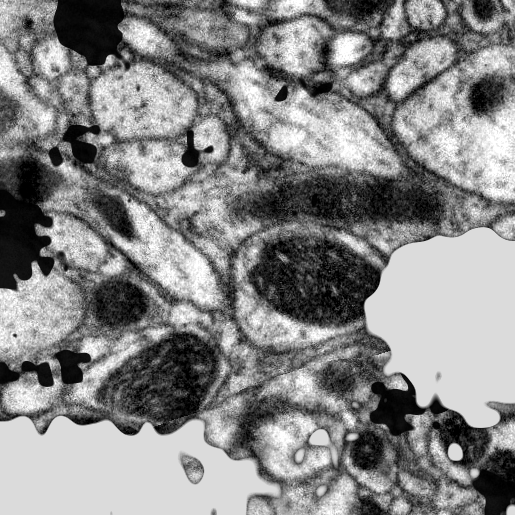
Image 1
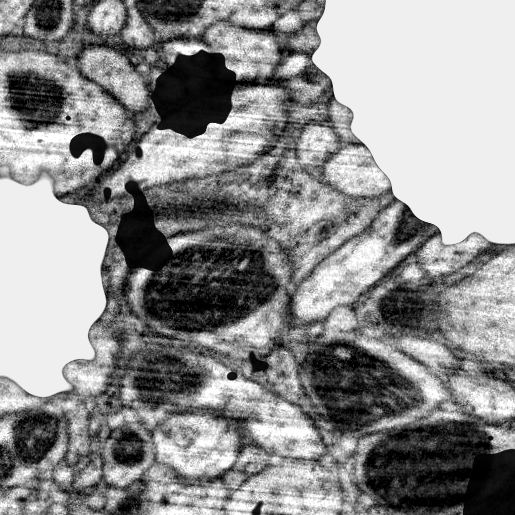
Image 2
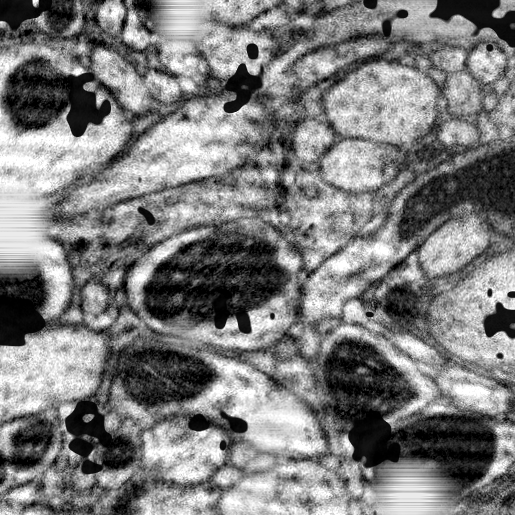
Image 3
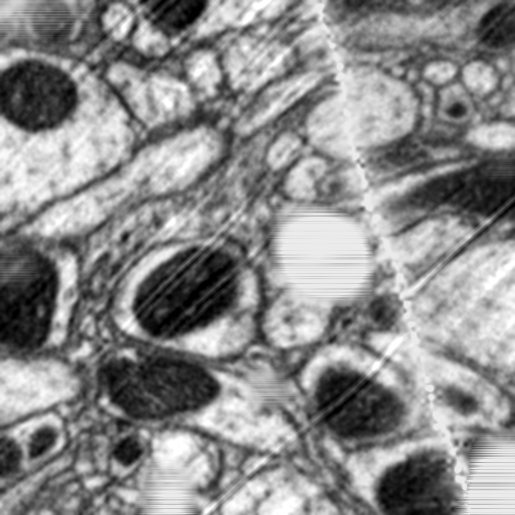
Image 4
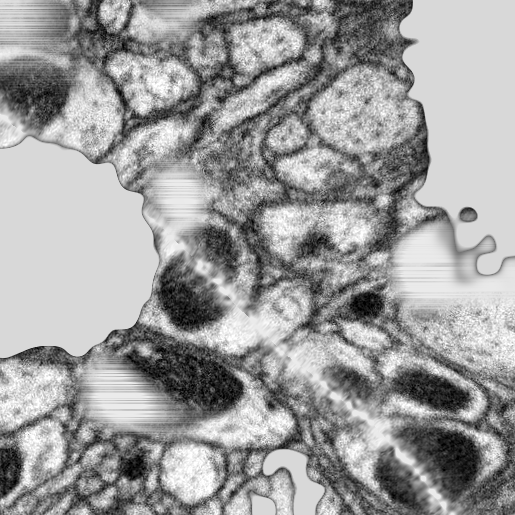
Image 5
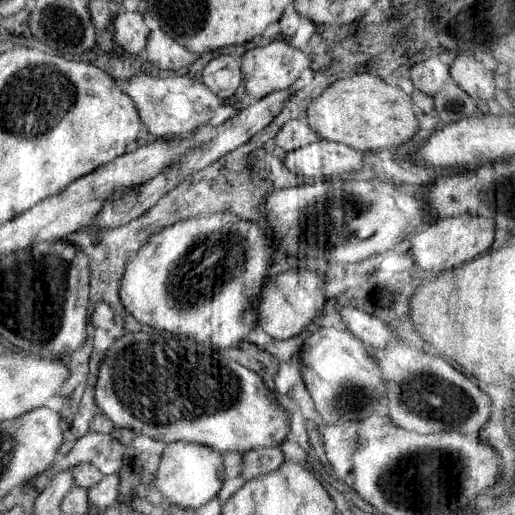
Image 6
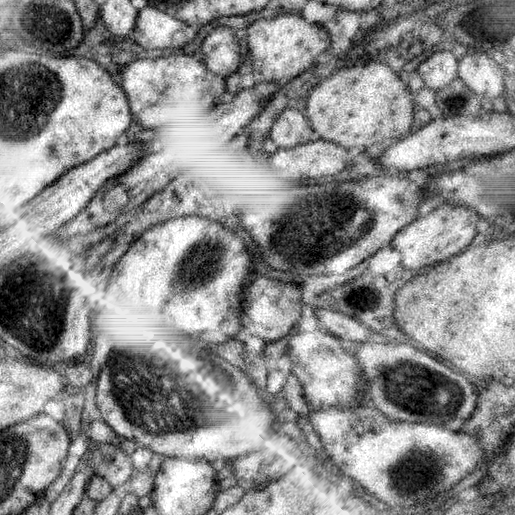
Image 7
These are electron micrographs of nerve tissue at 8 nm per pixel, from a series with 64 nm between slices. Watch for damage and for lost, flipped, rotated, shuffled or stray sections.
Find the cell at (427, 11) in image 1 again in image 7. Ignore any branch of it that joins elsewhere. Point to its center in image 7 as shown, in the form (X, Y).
(118, 14)

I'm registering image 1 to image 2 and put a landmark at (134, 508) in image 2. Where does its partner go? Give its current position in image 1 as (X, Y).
(365, 514)

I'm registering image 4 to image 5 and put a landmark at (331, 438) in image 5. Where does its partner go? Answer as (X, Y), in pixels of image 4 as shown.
(331, 453)

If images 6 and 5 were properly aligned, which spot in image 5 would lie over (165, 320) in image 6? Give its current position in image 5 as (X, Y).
(172, 327)

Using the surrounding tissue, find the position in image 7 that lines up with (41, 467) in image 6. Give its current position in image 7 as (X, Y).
(51, 478)

